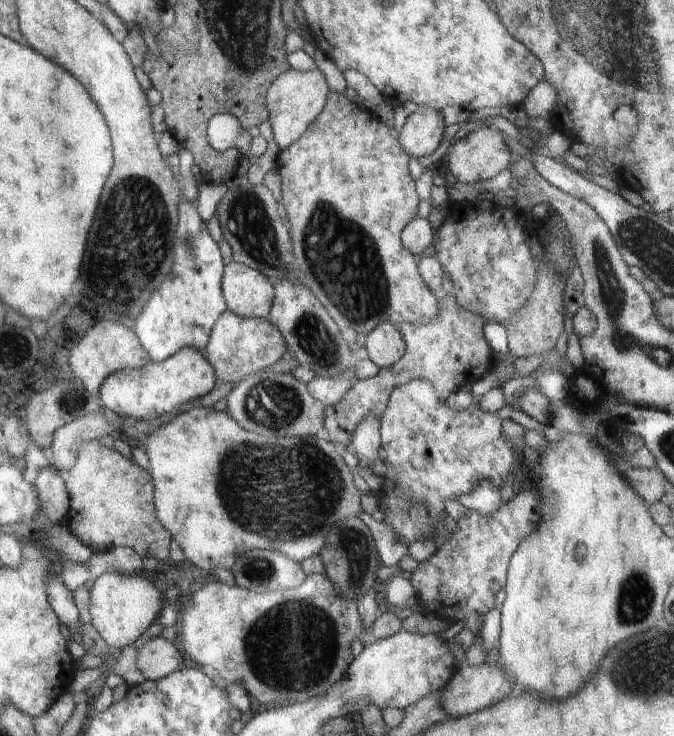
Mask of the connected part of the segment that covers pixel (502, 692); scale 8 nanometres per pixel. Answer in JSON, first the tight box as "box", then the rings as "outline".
{"box":[439,660,512,718],"outline":[[[499,660],[495,666],[489,666],[486,662],[481,666],[470,666],[466,663],[460,665],[439,696],[441,708],[447,714],[447,718],[460,718],[502,702],[512,692],[512,682],[506,678],[506,674],[502,674],[502,670]]]}

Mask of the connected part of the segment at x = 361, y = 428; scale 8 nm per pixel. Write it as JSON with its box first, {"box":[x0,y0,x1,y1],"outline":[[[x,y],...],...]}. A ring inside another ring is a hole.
{"box":[350,417,383,469],"outline":[[[366,417],[358,423],[353,432],[350,448],[354,450],[353,454],[358,456],[360,466],[370,469],[369,464],[378,458],[378,450],[383,446],[381,443],[381,434],[379,431],[380,417]]]}

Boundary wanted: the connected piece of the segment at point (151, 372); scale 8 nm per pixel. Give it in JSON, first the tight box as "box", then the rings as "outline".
{"box":[100,347,216,422],"outline":[[[184,347],[164,362],[150,361],[139,369],[124,369],[106,378],[100,390],[102,404],[128,422],[150,420],[181,412],[197,398],[205,397],[216,386],[215,370],[198,349]]]}

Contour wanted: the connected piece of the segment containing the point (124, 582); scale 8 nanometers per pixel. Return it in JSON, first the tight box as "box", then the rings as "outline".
{"box":[89,570,161,652],"outline":[[[113,570],[101,574],[89,585],[91,623],[112,651],[118,652],[132,645],[160,617],[161,594],[150,580],[142,576],[141,572],[126,575]]]}

